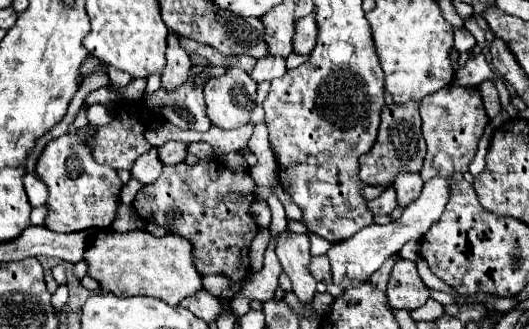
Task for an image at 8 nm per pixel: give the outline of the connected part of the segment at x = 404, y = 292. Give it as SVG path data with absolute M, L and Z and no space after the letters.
M399 259L391 269L387 283L387 299L395 309L413 311L429 299L429 287L421 281L417 265L407 259Z

